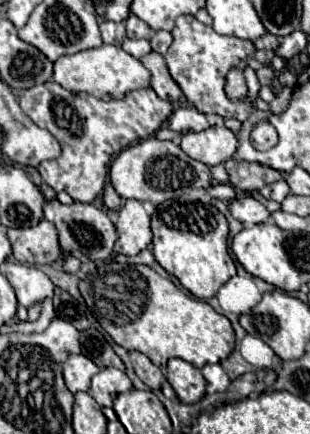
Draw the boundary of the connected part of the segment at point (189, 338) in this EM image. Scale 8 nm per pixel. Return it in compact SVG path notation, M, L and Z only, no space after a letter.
M102 262L96 274L80 280L78 288L92 316L118 346L146 354L160 368L174 356L198 368L218 364L234 348L234 330L226 316L218 314L210 304L184 294L150 266Z

